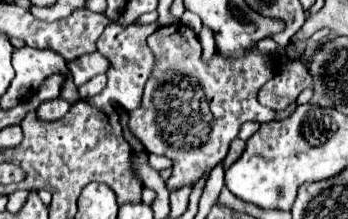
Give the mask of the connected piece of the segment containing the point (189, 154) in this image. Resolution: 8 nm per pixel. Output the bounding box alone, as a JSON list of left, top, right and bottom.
[130,24,296,184]

